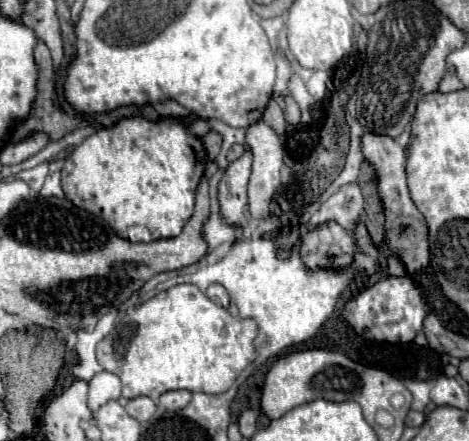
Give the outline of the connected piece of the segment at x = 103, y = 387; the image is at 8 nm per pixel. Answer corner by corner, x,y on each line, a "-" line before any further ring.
101,371
89,381
89,409
95,413
103,403
121,395
121,381
113,373

